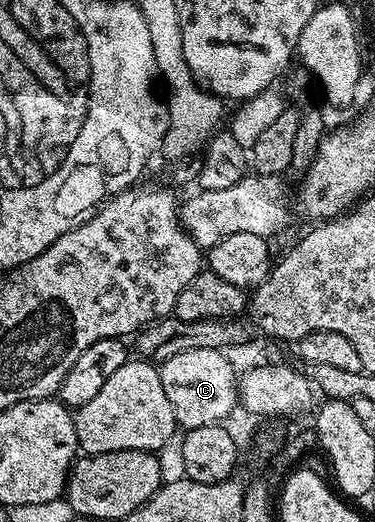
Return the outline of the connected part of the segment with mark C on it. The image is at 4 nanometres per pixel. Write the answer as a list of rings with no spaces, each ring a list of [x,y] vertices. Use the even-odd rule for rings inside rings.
[[[188,349],[168,357],[158,367],[164,393],[172,405],[174,422],[179,428],[191,431],[204,425],[221,424],[233,413],[238,402],[238,375],[225,359],[225,354],[216,349]]]

